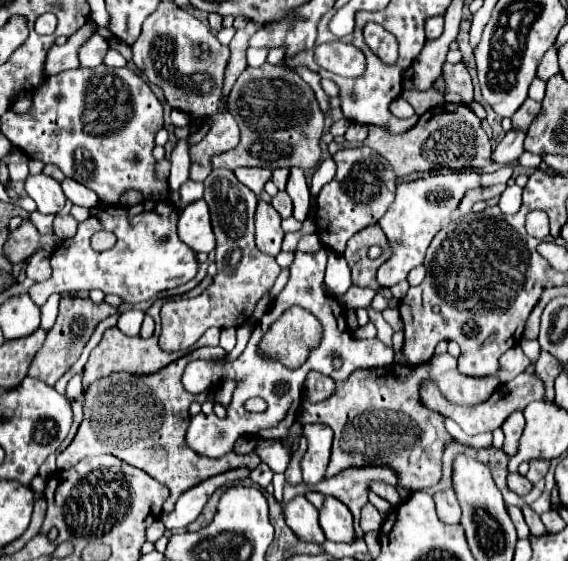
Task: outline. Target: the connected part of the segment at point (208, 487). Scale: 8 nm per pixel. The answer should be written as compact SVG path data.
M233 469L233 471L225 471L221 475L215 475L211 479L205 479L203 483L187 489L175 509L171 513L163 513L161 521L167 529L183 529L185 525L189 525L191 521L195 521L199 517L199 513L203 511L205 503L209 501L209 497L223 485L231 485L235 481L243 481L247 479L247 469Z

